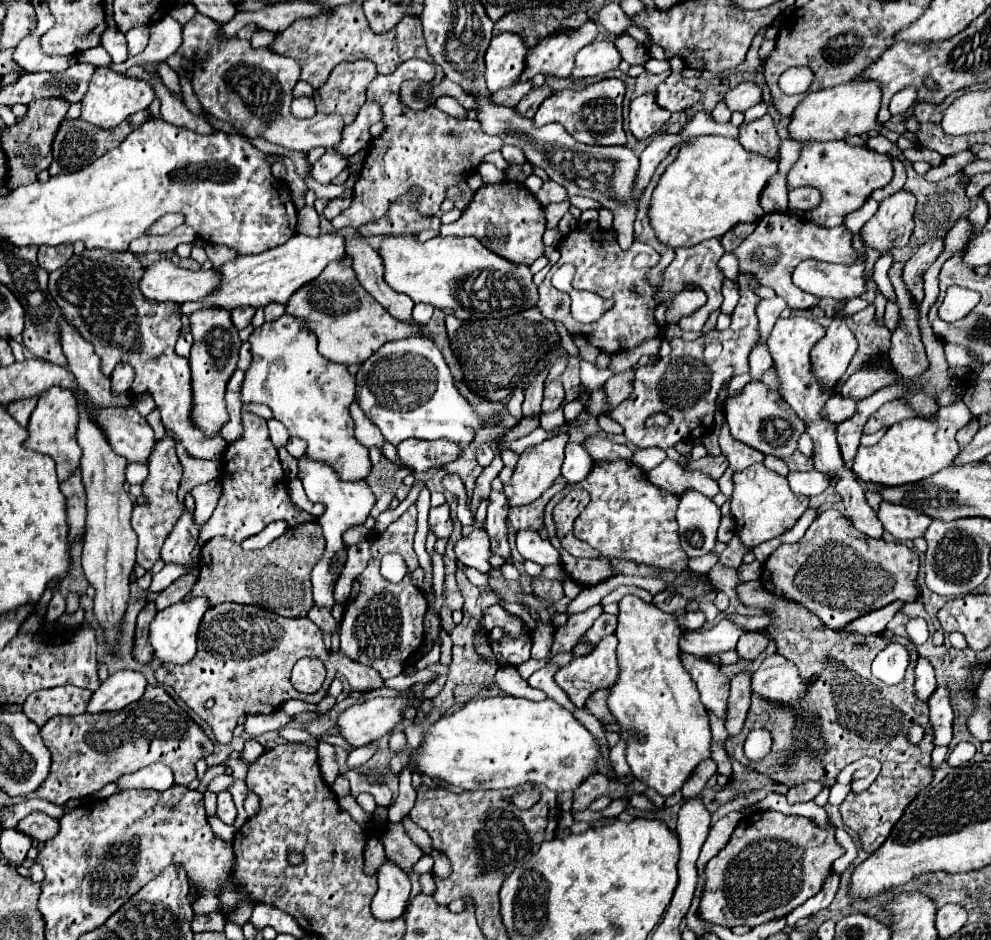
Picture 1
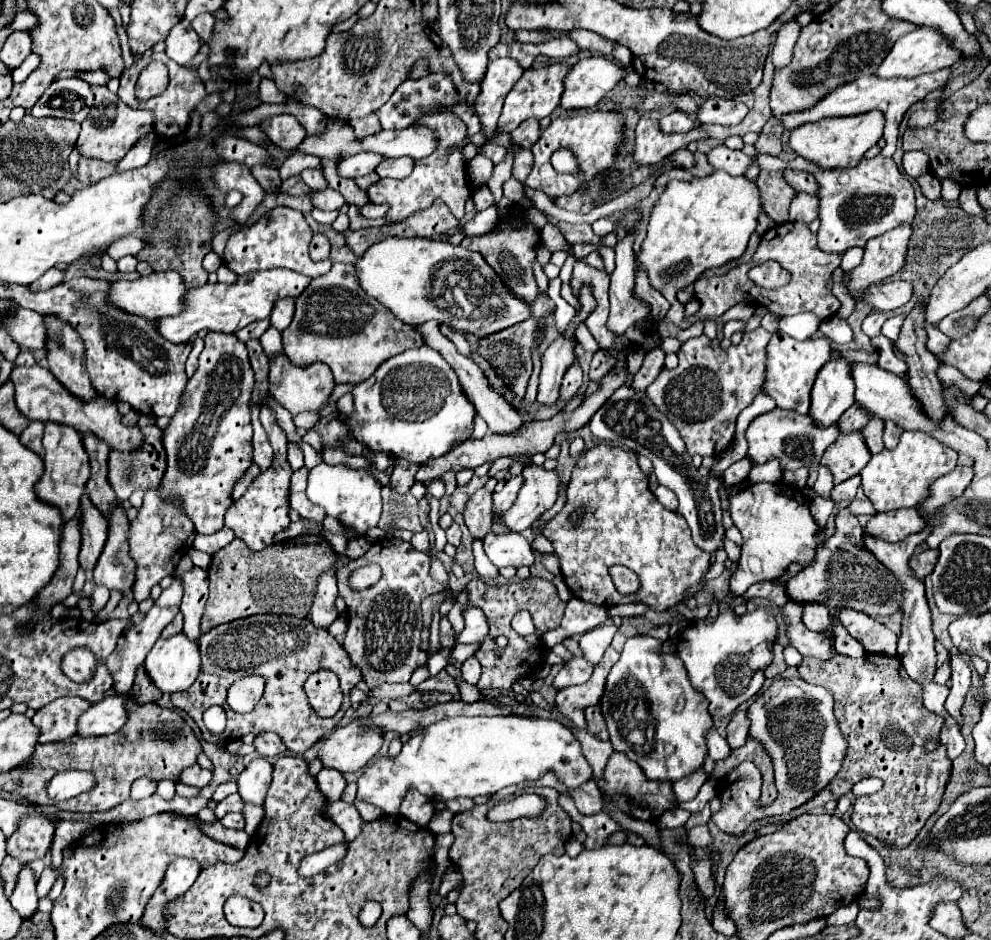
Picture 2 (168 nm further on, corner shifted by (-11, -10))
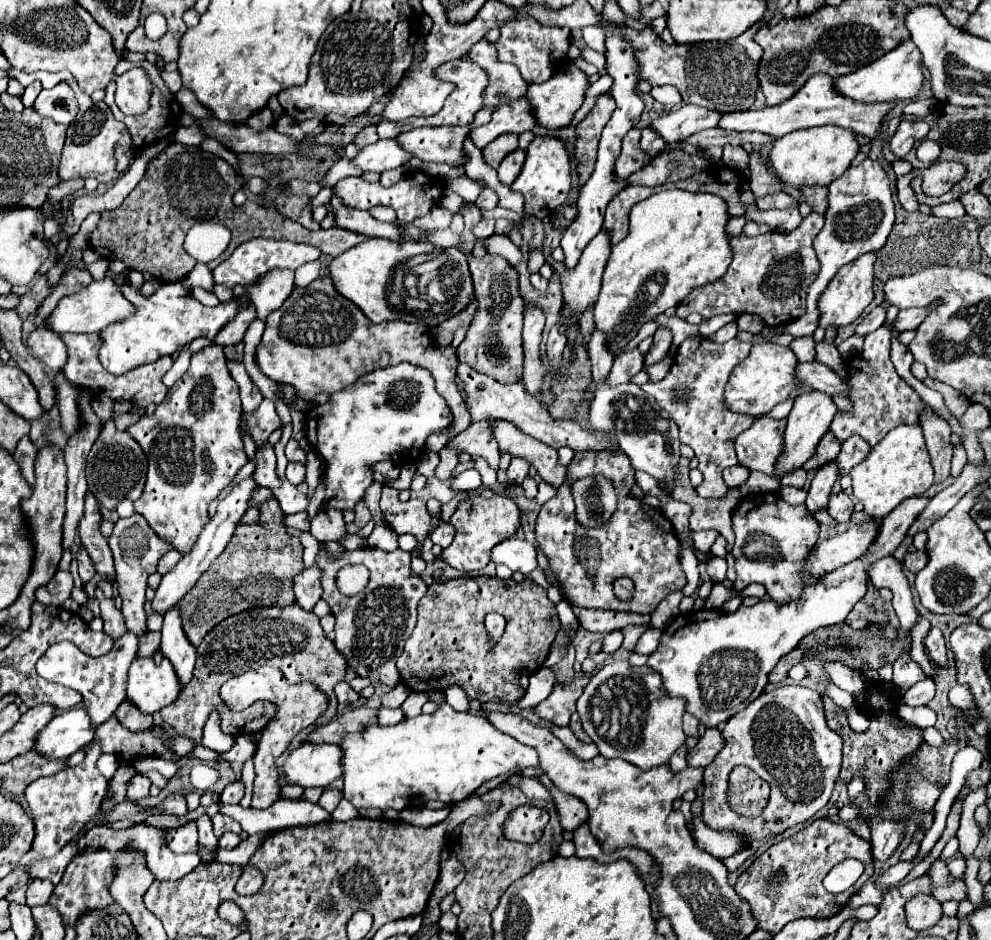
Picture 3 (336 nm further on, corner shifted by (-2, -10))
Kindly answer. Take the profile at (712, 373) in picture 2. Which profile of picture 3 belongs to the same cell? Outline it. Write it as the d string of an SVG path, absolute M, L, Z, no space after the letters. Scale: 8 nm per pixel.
M703 337L685 339L679 347L669 375L659 383L645 383L641 389L651 395L661 409L665 409L671 419L677 423L681 433L681 443L689 445L695 451L699 461L699 471L703 473L703 483L697 487L699 497L721 499L727 493L721 471L725 467L737 465L737 455L733 443L741 431L751 427L755 421L747 415L735 415L723 407L723 387L735 365L747 359L751 343L731 339L723 345L717 345Z

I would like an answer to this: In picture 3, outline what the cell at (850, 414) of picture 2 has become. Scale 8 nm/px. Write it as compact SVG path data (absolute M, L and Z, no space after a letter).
M825 433L825 437L819 441L817 449L815 449L815 455L803 465L805 471L815 471L817 467L823 467L825 463L833 463L839 455L839 441L833 439L831 433Z

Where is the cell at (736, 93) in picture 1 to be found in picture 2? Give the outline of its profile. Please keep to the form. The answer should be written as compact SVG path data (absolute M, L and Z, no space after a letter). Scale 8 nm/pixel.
M708 99L700 105L698 119L700 123L718 123L718 125L738 125L748 113L748 107L736 99Z

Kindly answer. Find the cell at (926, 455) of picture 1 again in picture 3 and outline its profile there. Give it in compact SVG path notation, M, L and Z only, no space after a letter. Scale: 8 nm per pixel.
M899 425L883 441L871 447L869 455L851 469L853 495L863 503L865 513L873 519L889 515L903 499L923 495L933 485L933 467L919 425Z

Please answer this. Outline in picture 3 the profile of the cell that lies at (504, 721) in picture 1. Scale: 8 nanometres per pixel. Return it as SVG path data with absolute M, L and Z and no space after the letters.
M431 691L429 699L441 701L439 711L433 715L403 719L391 727L375 723L341 739L341 751L351 751L343 761L343 797L355 809L377 807L381 811L403 811L411 805L425 805L431 799L455 805L493 777L511 769L539 767L533 747L521 745L501 733L481 715L455 711L445 703L444 692Z

